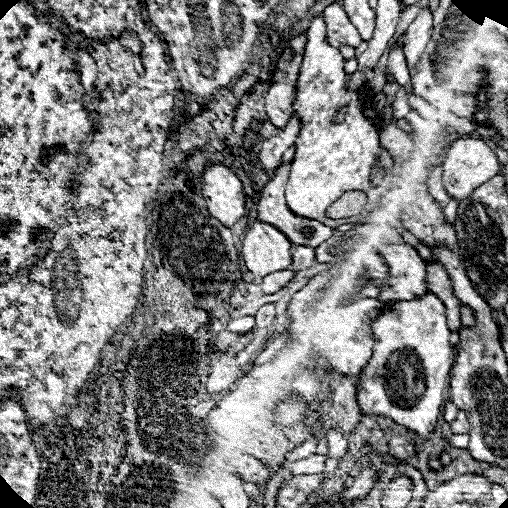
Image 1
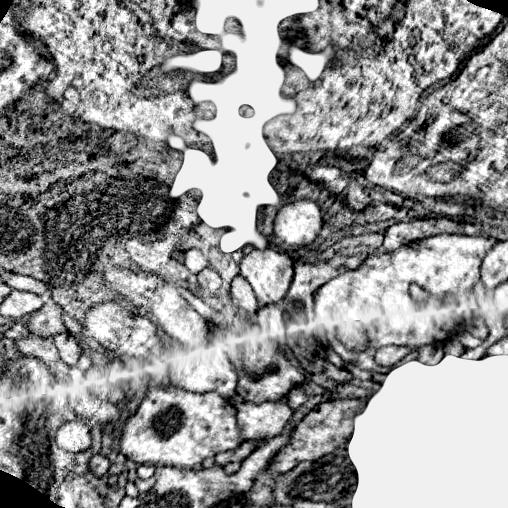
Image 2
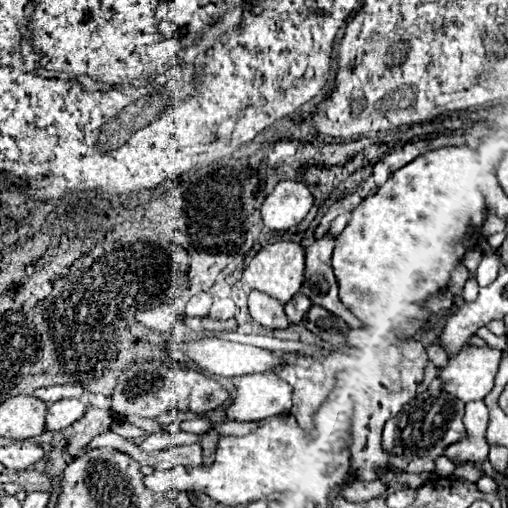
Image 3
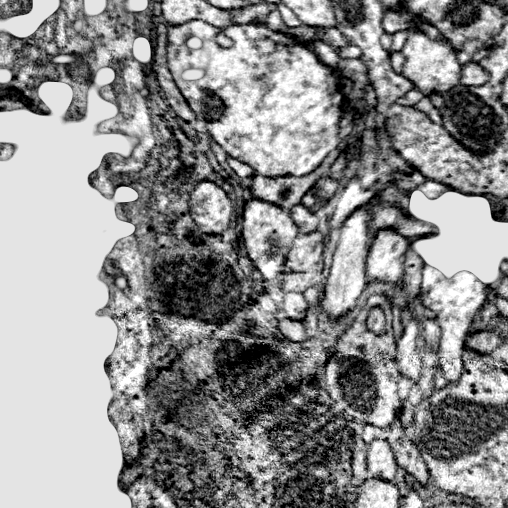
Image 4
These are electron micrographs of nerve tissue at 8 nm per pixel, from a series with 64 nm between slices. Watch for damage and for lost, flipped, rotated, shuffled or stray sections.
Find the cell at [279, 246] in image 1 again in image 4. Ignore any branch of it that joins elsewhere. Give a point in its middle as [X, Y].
[267, 231]

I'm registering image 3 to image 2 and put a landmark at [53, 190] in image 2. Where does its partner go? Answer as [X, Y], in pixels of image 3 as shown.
[42, 286]

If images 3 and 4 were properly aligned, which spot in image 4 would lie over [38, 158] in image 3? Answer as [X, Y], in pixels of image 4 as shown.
[126, 441]

